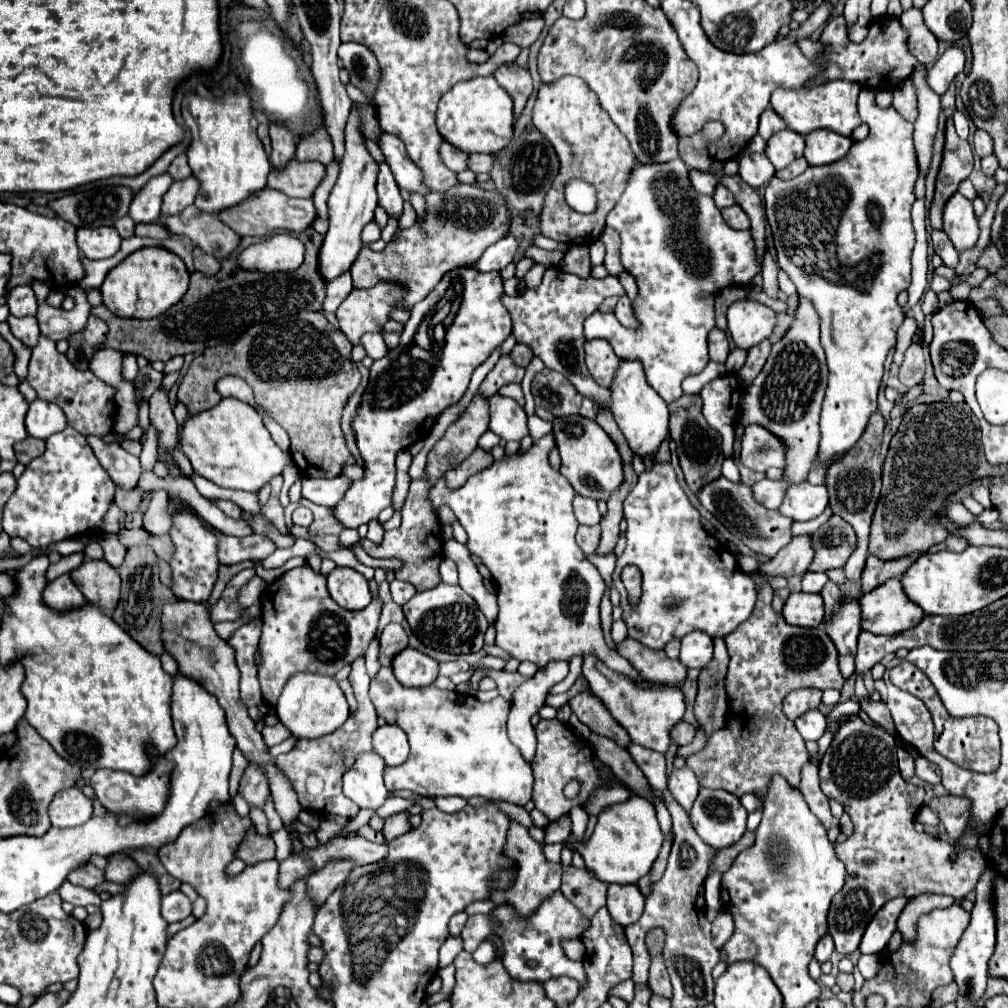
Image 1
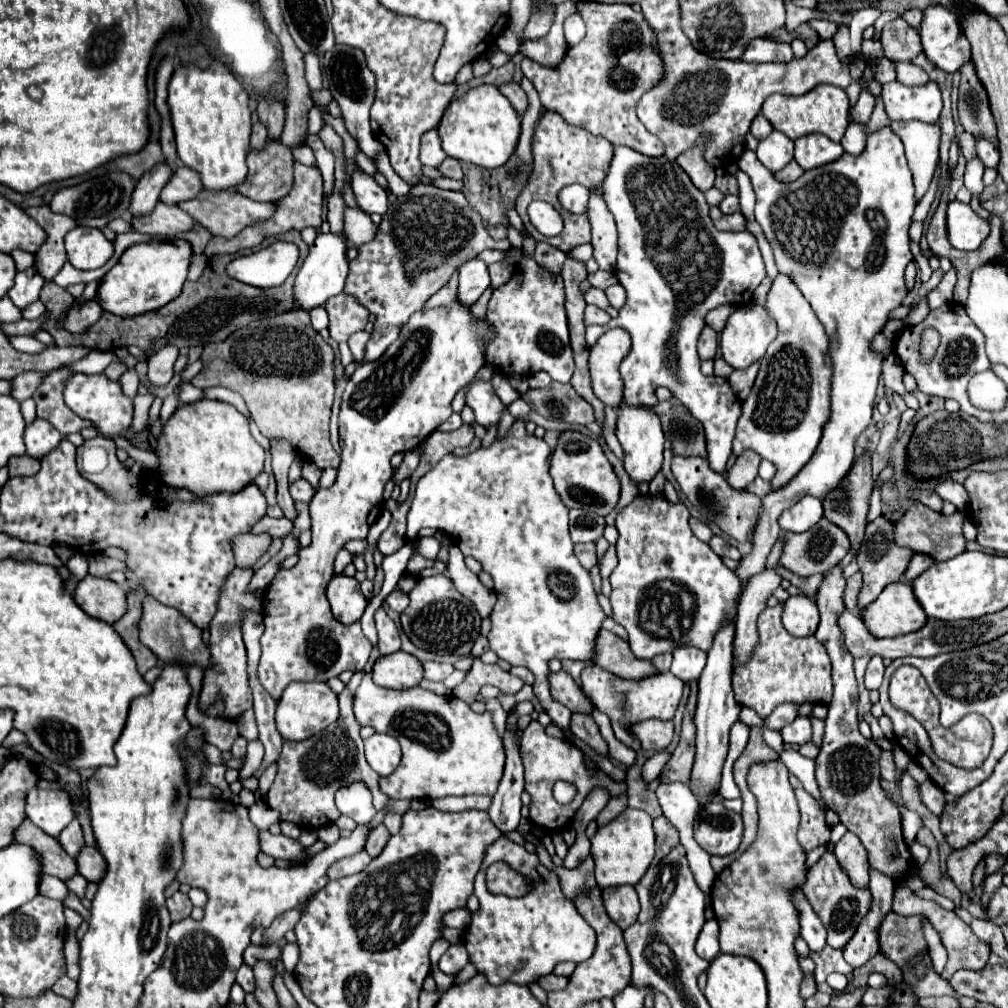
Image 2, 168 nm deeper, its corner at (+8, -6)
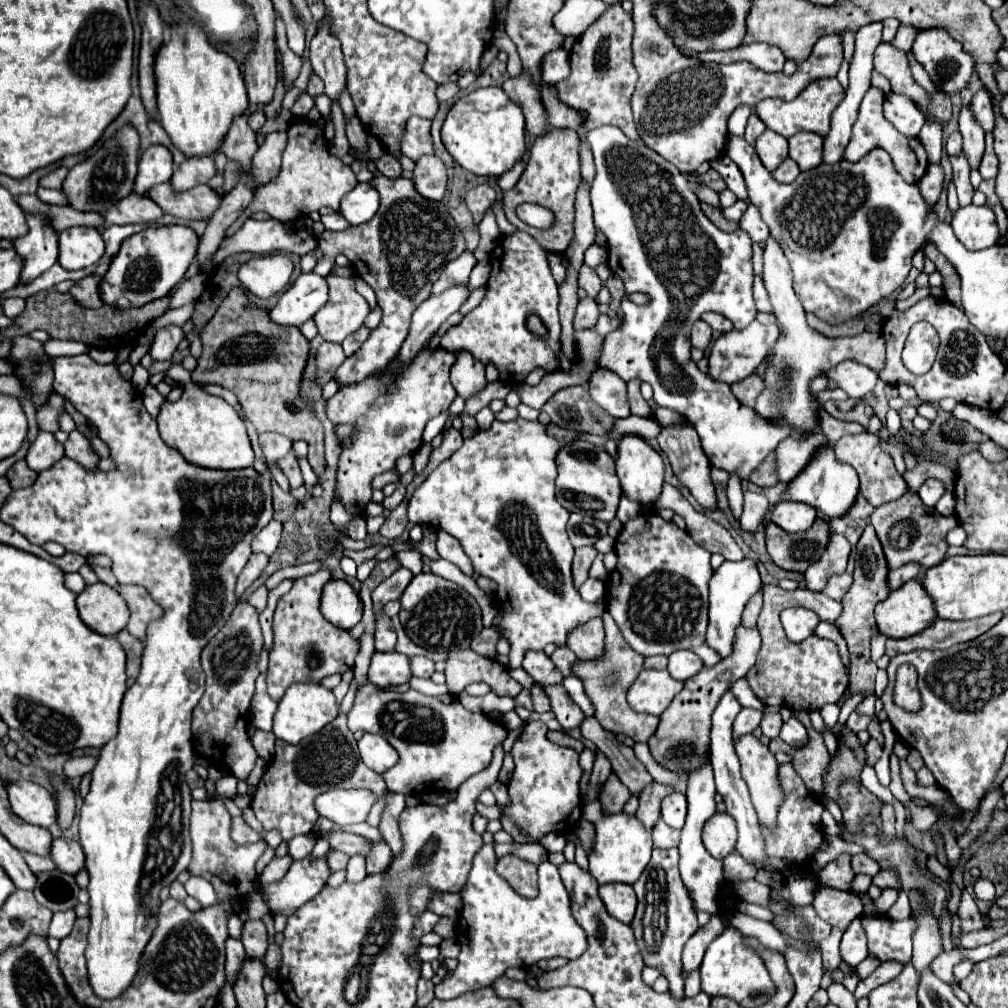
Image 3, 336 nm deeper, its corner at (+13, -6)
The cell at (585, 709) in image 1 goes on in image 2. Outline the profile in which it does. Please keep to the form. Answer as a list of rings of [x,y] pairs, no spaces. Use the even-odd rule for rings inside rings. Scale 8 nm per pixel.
[[[564,671],[550,673],[550,691],[552,699],[560,701],[564,707],[568,707],[572,713],[586,713],[592,715],[592,703],[584,697],[582,689],[572,681],[572,677]]]

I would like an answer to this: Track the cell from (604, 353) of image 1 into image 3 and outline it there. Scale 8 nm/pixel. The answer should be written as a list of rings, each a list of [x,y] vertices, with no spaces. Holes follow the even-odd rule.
[[[595,369],[589,381],[589,393],[595,403],[599,403],[615,419],[629,417],[627,383],[609,369]]]

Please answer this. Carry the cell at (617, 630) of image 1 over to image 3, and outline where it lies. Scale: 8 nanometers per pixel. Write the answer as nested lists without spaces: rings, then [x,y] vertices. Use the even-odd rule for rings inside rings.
[[[605,611],[603,613],[603,623],[605,623],[605,647],[603,647],[603,657],[599,661],[575,661],[571,665],[571,671],[575,677],[583,681],[587,697],[591,697],[591,703],[595,705],[595,719],[601,723],[603,729],[611,733],[623,733],[631,737],[635,743],[647,743],[647,739],[655,733],[659,725],[659,717],[649,715],[649,713],[635,713],[629,703],[627,703],[627,691],[633,685],[635,677],[639,677],[639,671],[643,669],[645,657],[635,653],[627,641],[623,639],[619,627],[611,619],[611,615]]]

